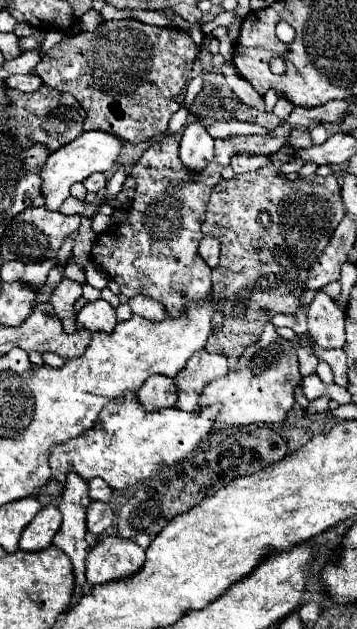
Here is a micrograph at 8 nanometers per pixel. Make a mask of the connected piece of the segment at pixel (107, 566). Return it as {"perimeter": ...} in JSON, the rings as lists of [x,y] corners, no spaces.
{"perimeter":[[[109,537],[91,549],[87,557],[87,583],[89,587],[121,581],[141,571],[145,563],[145,549],[133,541]]]}

